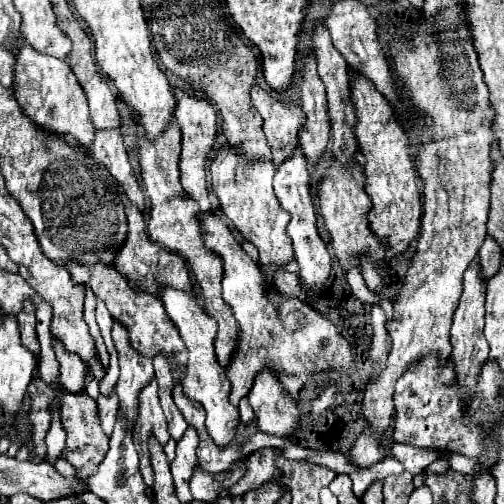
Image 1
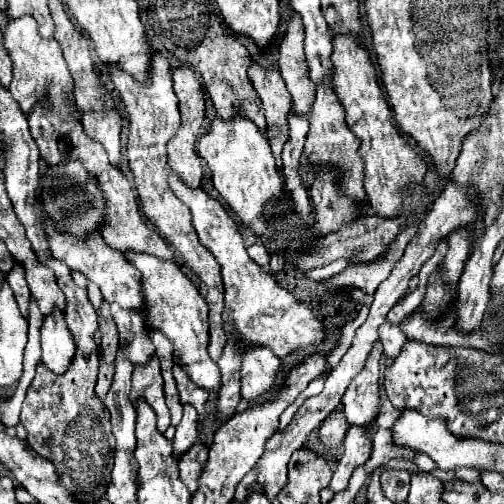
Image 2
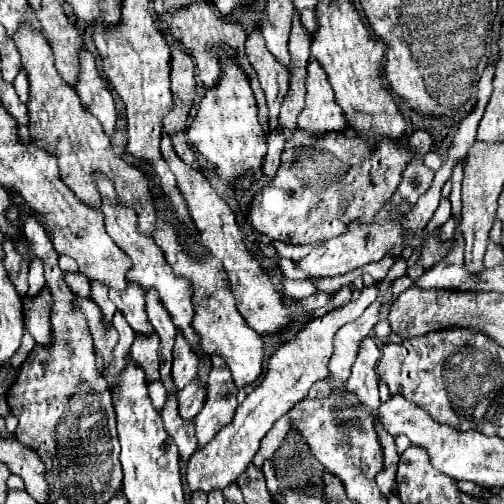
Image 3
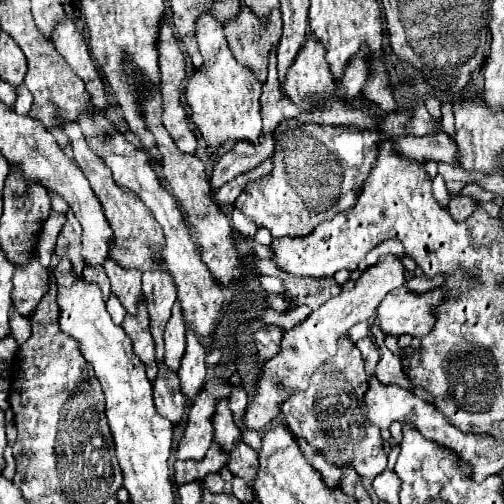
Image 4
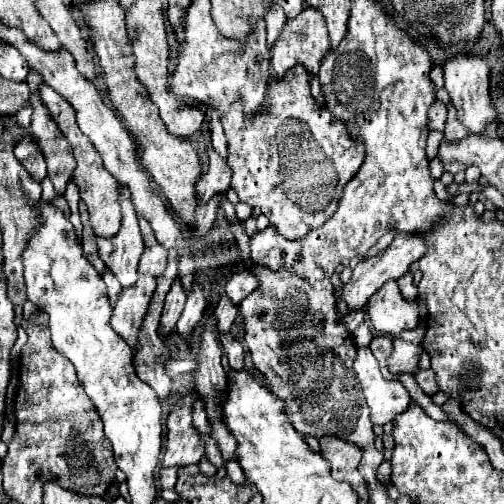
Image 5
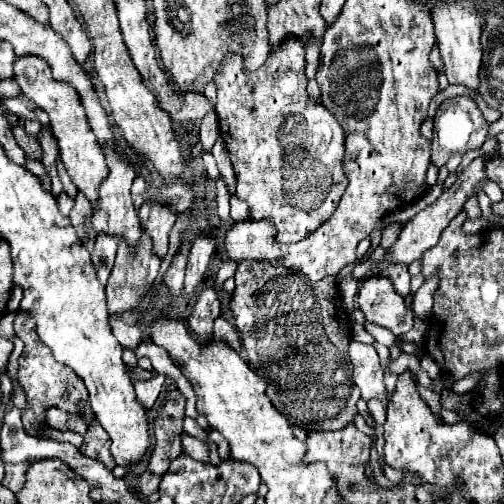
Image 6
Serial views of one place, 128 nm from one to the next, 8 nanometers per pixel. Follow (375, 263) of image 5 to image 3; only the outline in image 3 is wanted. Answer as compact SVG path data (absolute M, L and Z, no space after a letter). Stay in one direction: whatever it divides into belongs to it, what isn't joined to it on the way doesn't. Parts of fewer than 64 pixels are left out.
M376 286L362 288L358 300L350 300L344 308L332 310L312 322L308 322L302 330L294 334L294 338L282 344L274 356L268 360L268 372L264 380L246 396L246 400L236 408L236 416L228 426L224 426L204 448L200 448L188 462L186 482L190 490L210 492L210 490L224 490L226 486L234 484L238 476L248 468L262 438L274 426L274 422L284 416L294 404L298 404L314 382L328 376L328 362L334 354L334 336L336 332L356 320L370 304L376 300Z

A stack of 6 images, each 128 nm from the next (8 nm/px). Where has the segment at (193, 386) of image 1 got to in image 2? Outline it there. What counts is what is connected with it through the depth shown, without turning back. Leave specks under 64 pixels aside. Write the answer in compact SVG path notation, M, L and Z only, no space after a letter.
M128 252L126 260L132 262L142 272L144 298L148 300L148 322L164 332L168 340L174 344L174 364L186 368L190 380L204 388L210 394L218 394L220 390L220 368L208 356L208 304L200 296L198 288L184 276L184 272L174 264L160 260L150 254Z

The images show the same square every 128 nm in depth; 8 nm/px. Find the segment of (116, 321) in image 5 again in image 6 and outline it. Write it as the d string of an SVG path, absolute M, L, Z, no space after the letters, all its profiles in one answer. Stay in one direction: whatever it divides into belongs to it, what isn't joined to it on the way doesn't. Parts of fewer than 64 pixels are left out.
M142 232L140 244L136 246L136 252L128 252L128 244L124 244L124 240L118 242L116 264L114 264L114 270L112 270L112 274L110 274L110 278L108 278L108 284L106 284L108 314L110 314L110 316L118 316L118 314L132 312L132 310L138 308L140 300L144 298L144 294L152 288L152 284L154 284L154 280L156 280L160 262L162 262L162 260L160 260L158 256L152 256L152 246L150 246L148 236L144 236L144 232Z

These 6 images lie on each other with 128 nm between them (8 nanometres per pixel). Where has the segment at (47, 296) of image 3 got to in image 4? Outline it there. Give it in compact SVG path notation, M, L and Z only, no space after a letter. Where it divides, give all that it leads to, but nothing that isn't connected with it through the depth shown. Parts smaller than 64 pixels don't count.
M36 254L32 256L32 264L28 268L16 268L14 272L14 308L20 316L30 318L36 310L42 296L48 292L48 272L40 266Z

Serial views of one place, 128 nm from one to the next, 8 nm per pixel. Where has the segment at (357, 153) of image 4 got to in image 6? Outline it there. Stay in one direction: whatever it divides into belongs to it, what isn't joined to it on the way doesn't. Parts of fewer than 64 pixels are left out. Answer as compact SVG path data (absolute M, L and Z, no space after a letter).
M286 40L280 52L268 56L268 64L260 72L244 76L240 56L226 56L224 68L220 68L220 76L214 80L218 90L216 114L220 118L220 136L238 180L236 196L250 206L254 220L272 220L276 224L280 242L300 242L314 232L332 216L348 184L344 172L344 128L340 128L340 122L328 108L310 100L304 66L304 46L298 40Z

